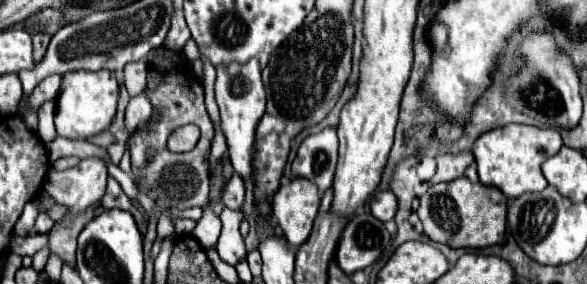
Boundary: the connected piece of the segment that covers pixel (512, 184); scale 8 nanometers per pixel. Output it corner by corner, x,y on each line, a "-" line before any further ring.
505,124
481,134
473,144
479,180
485,186
499,188
507,198
519,198
525,192
541,192
547,180
541,172
541,162
553,156
563,146
561,134
555,128
537,128
525,124

